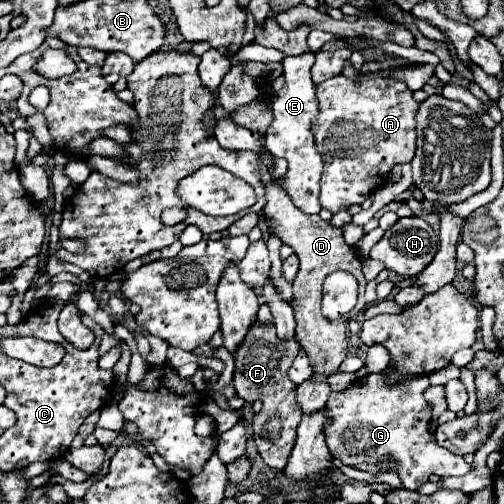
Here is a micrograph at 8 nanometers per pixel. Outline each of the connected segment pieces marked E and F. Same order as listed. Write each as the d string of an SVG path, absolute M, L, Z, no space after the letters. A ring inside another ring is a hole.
M304 53L300 57L286 57L284 65L284 87L274 93L272 107L274 119L266 131L266 145L272 149L272 155L288 159L288 171L282 177L282 189L288 193L292 203L306 215L320 213L318 193L320 193L320 175L322 175L322 157L316 151L312 137L312 119L318 115L318 101L314 95L314 83L310 79L310 69L314 65L314 53Z
M256 323L244 343L236 351L236 369L234 369L234 387L236 395L252 401L260 399L264 403L262 411L254 415L252 429L254 429L254 441L258 445L260 457L264 463L272 469L282 471L288 463L288 455L296 443L296 427L302 419L300 409L296 405L296 385L288 379L288 369L298 355L300 345L296 339L280 341L276 335L274 325L262 325Z

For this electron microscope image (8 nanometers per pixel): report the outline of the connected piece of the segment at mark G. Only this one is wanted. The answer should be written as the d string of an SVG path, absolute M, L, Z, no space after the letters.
M372 373L360 377L340 393L330 393L326 407L332 423L324 429L324 437L328 447L334 449L334 457L340 459L342 465L368 473L380 471L378 463L382 459L392 459L398 467L390 467L390 471L398 473L404 487L410 491L424 485L432 473L440 477L466 475L472 467L460 455L442 449L428 433L428 423L432 419L432 405L424 399L424 391L430 387L428 377L406 379L396 387L390 387L384 381L384 373Z

